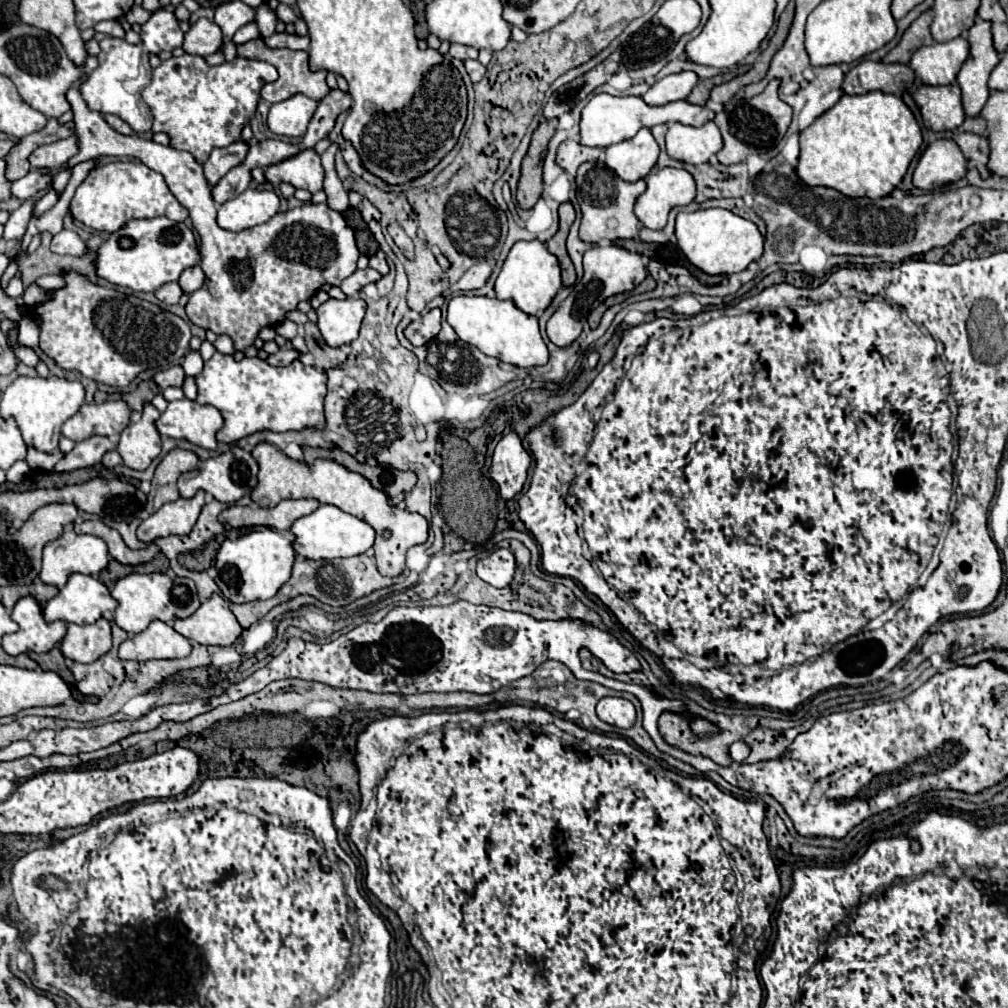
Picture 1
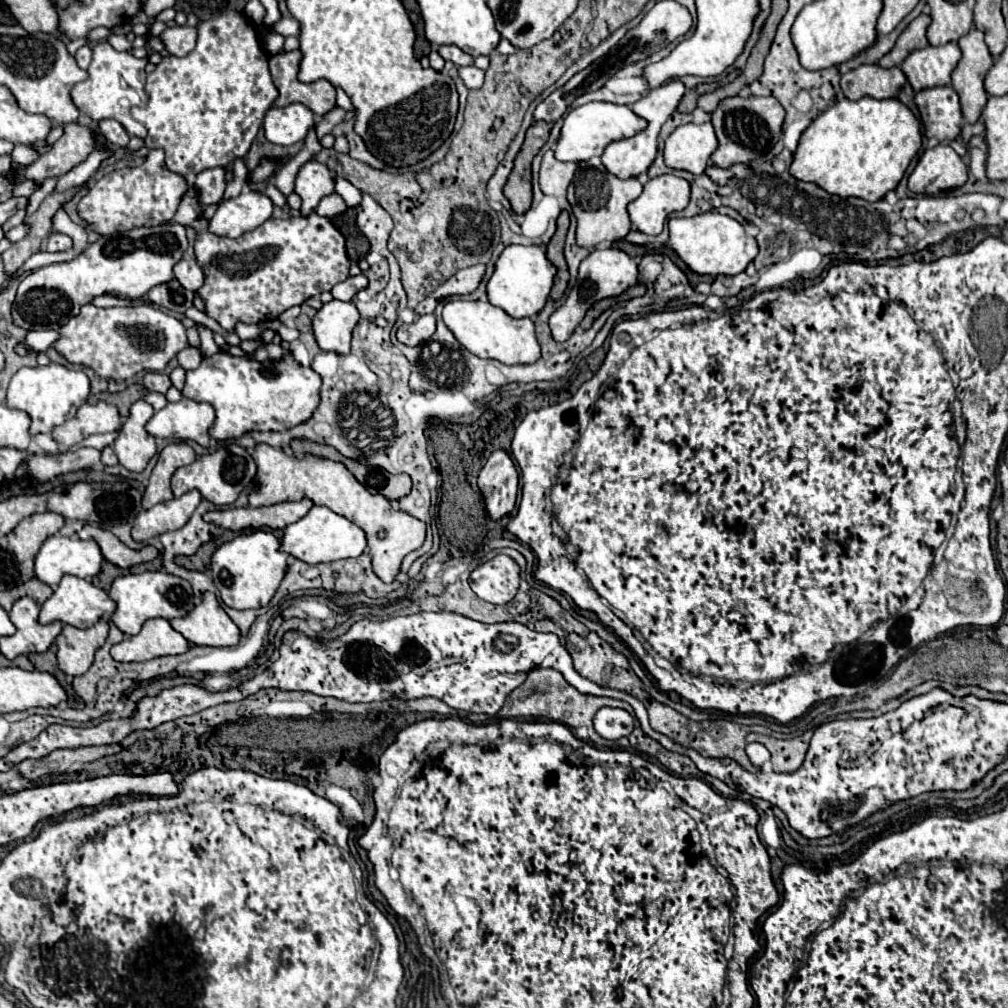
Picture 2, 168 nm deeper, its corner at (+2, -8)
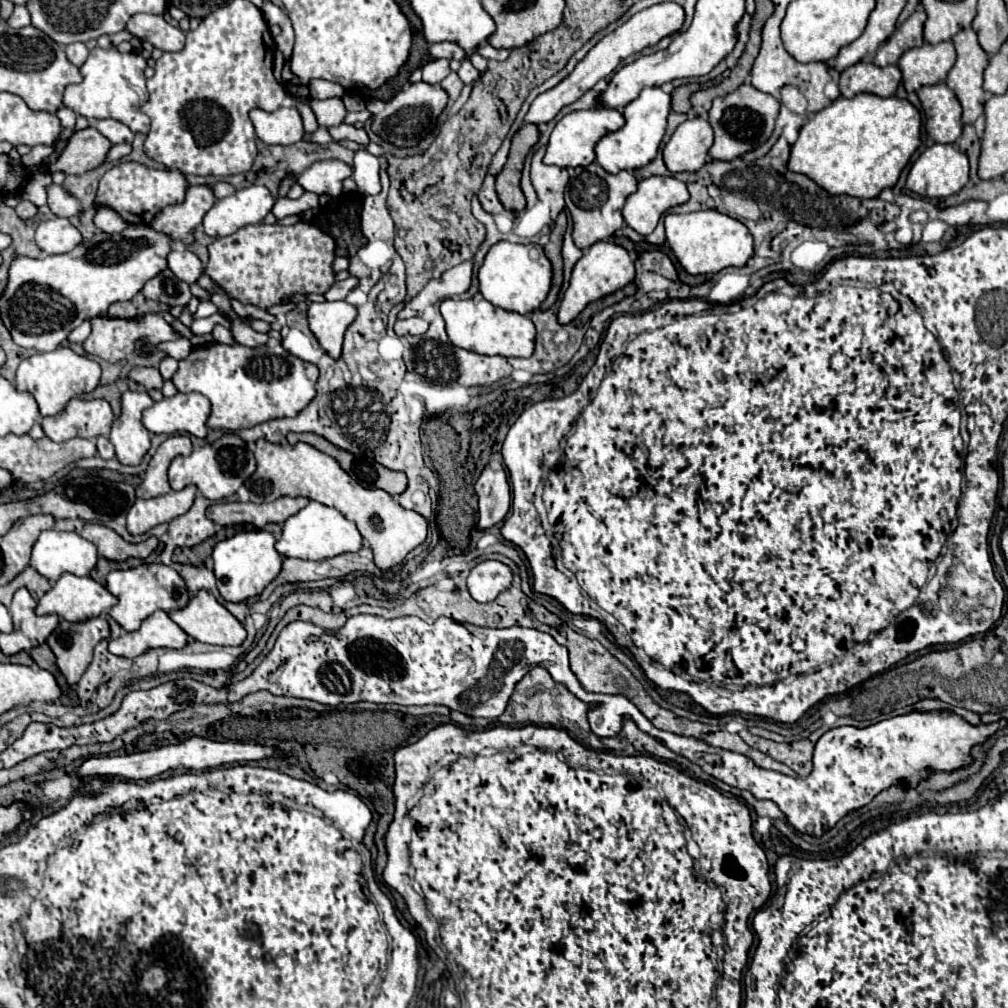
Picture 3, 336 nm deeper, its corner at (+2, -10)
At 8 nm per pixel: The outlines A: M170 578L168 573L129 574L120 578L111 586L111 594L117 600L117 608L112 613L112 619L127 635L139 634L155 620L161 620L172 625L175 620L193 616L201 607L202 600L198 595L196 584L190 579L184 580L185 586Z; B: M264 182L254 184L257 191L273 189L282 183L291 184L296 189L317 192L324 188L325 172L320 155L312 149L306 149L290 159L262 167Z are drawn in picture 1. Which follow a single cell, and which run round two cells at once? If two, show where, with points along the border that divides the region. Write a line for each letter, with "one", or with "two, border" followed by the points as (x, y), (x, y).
A: one
B: one

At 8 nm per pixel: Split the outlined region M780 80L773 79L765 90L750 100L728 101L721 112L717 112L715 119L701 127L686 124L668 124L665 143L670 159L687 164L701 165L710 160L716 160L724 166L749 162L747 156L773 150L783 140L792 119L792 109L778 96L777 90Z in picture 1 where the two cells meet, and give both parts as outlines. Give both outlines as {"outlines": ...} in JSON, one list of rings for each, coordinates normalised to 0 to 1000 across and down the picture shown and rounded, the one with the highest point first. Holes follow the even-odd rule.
{"outlines":[[[[767,78],[759,89],[744,99],[722,100],[715,111],[711,111],[707,122],[713,127],[717,139],[717,147],[711,151],[708,159],[718,165],[743,161],[741,155],[752,153],[756,155],[759,151],[767,149],[777,139],[783,128],[786,118],[786,108],[772,95],[771,89],[774,79]]],[[[706,120],[695,126],[663,123],[660,142],[665,158],[688,164],[707,159],[718,143],[713,127]]]]}

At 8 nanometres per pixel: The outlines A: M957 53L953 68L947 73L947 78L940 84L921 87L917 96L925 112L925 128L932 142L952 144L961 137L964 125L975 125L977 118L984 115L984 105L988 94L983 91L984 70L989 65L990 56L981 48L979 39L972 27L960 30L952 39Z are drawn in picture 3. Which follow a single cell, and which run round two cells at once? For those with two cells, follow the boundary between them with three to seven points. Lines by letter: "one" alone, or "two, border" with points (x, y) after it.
A: two, border (945, 81), (960, 103), (961, 122), (963, 125)

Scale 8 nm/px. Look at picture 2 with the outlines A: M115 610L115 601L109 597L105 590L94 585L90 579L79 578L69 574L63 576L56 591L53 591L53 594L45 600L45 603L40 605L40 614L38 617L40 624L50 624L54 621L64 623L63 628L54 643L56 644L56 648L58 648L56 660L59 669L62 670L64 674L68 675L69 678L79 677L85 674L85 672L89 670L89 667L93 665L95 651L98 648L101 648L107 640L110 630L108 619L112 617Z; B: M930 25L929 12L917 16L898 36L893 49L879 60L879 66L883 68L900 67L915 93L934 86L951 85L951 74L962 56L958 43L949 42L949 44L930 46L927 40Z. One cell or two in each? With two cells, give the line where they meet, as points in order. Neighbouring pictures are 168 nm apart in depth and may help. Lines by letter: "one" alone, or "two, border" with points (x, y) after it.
A: two, border (107, 620), (101, 618), (88, 627), (64, 625)
B: two, border (929, 45), (914, 50), (900, 66)

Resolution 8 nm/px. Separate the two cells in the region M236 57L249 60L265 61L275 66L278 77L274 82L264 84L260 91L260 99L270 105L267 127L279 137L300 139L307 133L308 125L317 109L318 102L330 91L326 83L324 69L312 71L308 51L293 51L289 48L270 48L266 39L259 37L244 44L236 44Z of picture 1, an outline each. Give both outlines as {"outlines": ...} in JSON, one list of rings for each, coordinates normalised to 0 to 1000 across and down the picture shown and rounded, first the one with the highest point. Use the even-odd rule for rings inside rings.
{"outlines":[[[[257,37],[247,40],[242,44],[234,44],[234,57],[263,61],[273,65],[276,72],[275,79],[262,83],[258,90],[258,98],[267,104],[300,92],[306,97],[317,101],[327,90],[327,86],[323,82],[323,73],[325,70],[321,70],[321,68],[310,70],[306,51],[291,51],[287,50],[287,48],[268,48],[264,44],[264,39]]],[[[301,92],[268,104],[265,126],[277,136],[298,138],[305,132],[306,124],[315,101]]]]}

